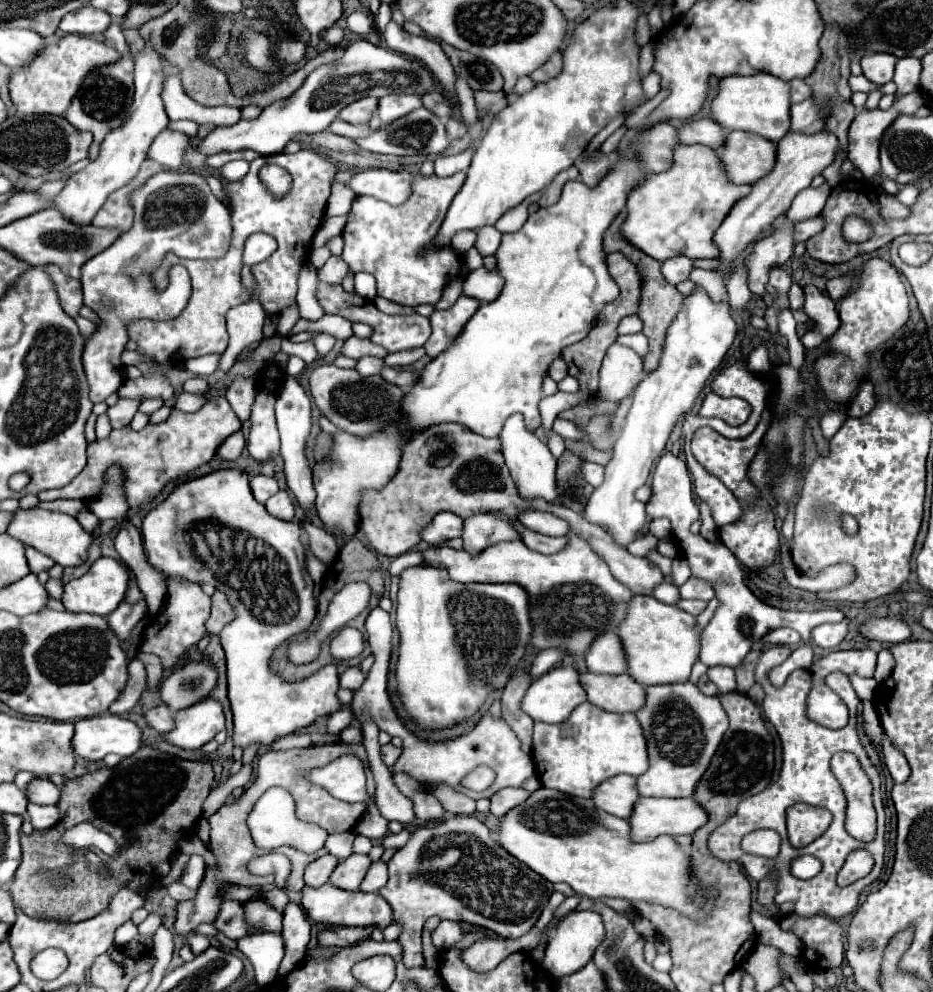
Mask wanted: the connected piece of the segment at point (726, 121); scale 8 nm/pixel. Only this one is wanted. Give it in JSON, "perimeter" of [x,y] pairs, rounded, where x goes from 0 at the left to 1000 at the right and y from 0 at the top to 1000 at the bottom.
{"perimeter":[[[812,73],[806,77],[780,77],[770,83],[770,95],[761,105],[761,119],[774,129],[808,133],[830,141],[842,137],[847,125],[847,85],[832,77]]]}

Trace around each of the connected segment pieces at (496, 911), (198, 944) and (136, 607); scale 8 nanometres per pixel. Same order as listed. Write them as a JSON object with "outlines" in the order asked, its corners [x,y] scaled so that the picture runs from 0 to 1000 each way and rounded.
{"outlines":[[[[484,823],[478,829],[467,829],[459,833],[450,833],[439,841],[439,847],[433,855],[429,855],[420,867],[416,869],[418,887],[405,901],[420,913],[422,929],[431,933],[431,942],[427,950],[431,952],[431,970],[435,976],[454,974],[452,958],[450,958],[450,942],[452,931],[461,923],[504,929],[523,940],[529,940],[538,946],[557,946],[564,942],[574,927],[579,925],[581,915],[587,911],[589,901],[594,899],[592,889],[583,887],[579,881],[570,879],[566,873],[557,871],[549,865],[536,851],[529,847],[527,839],[508,823]]],[[[206,942],[199,948],[202,948],[202,952],[204,952],[204,956],[206,956],[208,962],[217,962],[225,954],[225,948],[221,944],[214,944],[214,942]]],[[[131,605],[131,609],[116,621],[116,629],[118,633],[122,633],[122,637],[126,639],[126,643],[133,647],[133,655],[137,659],[137,663],[141,665],[144,659],[137,655],[137,647],[139,647],[139,635],[144,633],[144,629],[148,625],[154,623],[154,619],[159,617],[156,609],[150,605],[146,609],[135,609],[135,605]]]]}

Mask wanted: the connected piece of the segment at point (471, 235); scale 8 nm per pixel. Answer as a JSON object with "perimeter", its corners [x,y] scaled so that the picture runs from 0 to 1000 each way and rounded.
{"perimeter":[[[497,232],[491,234],[483,243],[483,248],[489,253],[494,253],[492,256],[498,256],[505,249],[508,248],[511,240],[511,234],[508,232]]]}

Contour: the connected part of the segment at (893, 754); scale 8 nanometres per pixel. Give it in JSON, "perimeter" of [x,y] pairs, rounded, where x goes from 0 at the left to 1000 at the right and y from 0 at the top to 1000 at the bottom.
{"perimeter":[[[945,738],[945,756],[947,756],[947,770],[950,770],[952,778],[956,780],[958,788],[969,788],[975,782],[973,768],[967,762],[967,758],[962,758],[962,754],[958,754],[958,750],[954,750],[954,744],[950,742],[950,738]]]}

